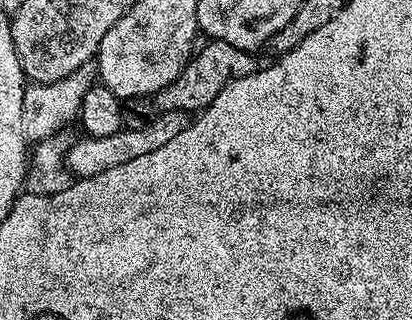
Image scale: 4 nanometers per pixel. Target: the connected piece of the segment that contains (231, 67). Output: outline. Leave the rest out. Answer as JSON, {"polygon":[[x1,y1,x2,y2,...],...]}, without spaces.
{"polygon":[[207,39,206,45,199,47,184,66,184,70,164,90,160,90,156,103,164,112,189,112,197,114,207,108,218,97,220,90,228,86,228,82,236,82,236,78,248,78,248,74,257,72,260,64,256,62,255,53,245,52,229,42]]}

